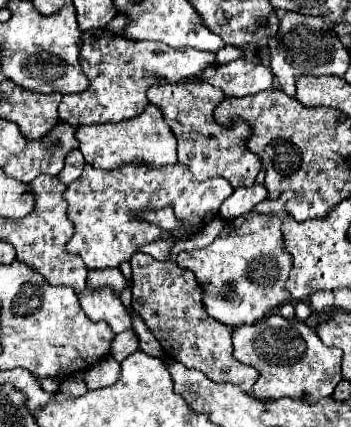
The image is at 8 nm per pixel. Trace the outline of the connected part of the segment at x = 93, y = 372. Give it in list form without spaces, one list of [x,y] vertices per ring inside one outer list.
[[[107,355],[107,357],[103,357],[103,361],[97,361],[85,373],[85,385],[89,391],[109,387],[119,379],[119,371],[121,371],[121,365],[115,363],[115,359],[111,355]]]

